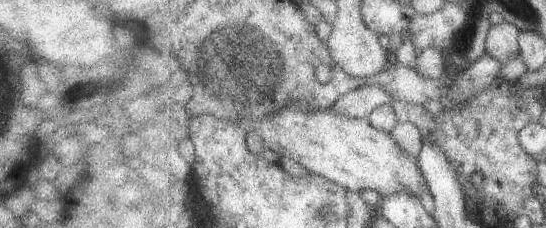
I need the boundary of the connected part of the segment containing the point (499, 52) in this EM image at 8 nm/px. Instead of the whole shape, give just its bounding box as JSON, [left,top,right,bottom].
[487,22,521,64]

